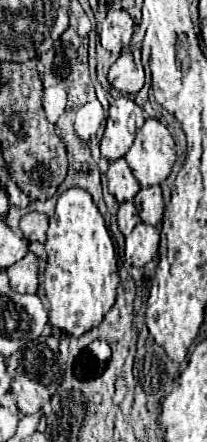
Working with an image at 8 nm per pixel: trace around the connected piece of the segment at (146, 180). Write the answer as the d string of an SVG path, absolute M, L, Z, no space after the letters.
M147 119L137 131L135 143L125 155L135 179L141 187L163 183L175 163L175 141L167 127L157 119Z

